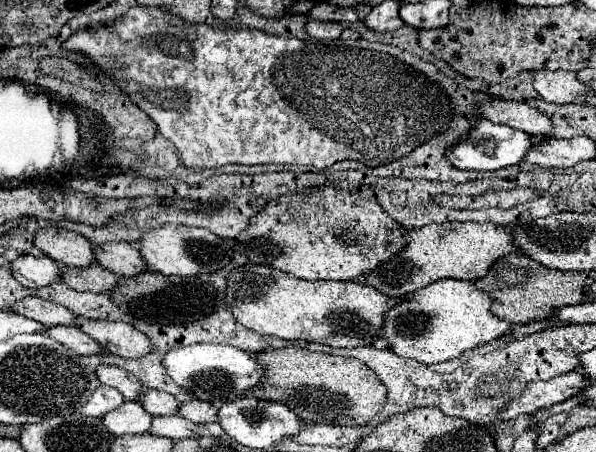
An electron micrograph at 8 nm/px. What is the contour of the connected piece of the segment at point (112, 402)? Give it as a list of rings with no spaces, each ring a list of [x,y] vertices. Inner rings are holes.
[[[99,386],[93,392],[93,398],[85,404],[85,408],[81,412],[101,418],[103,414],[107,414],[111,410],[117,410],[123,402],[125,402],[125,398],[121,392],[117,392],[115,388],[109,388],[109,386]]]

